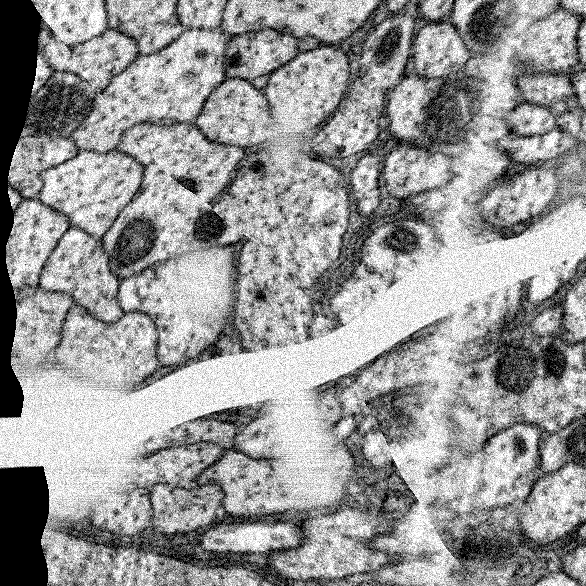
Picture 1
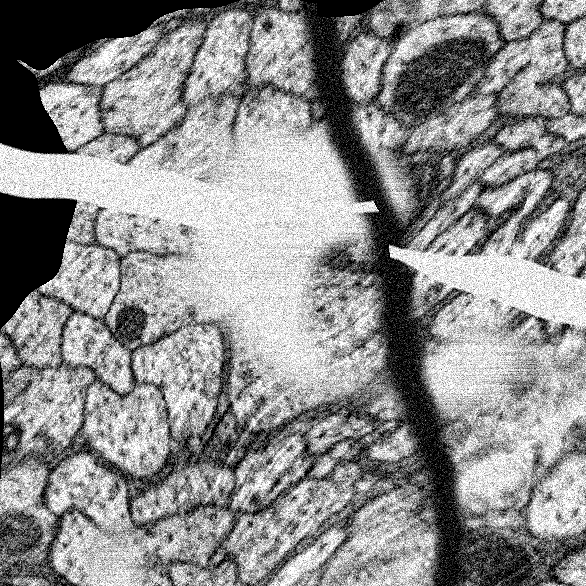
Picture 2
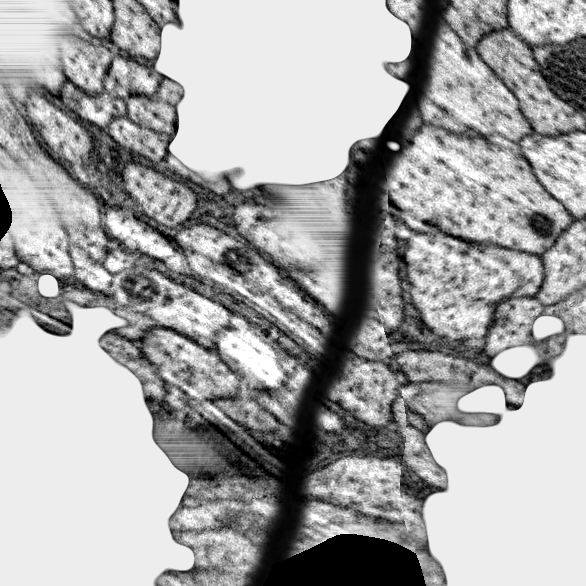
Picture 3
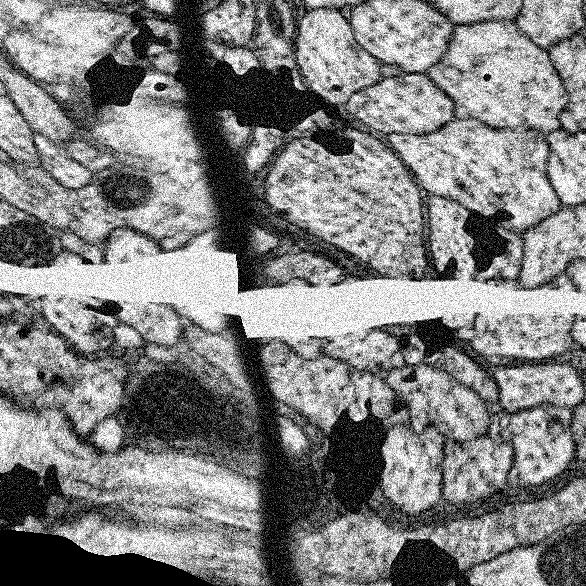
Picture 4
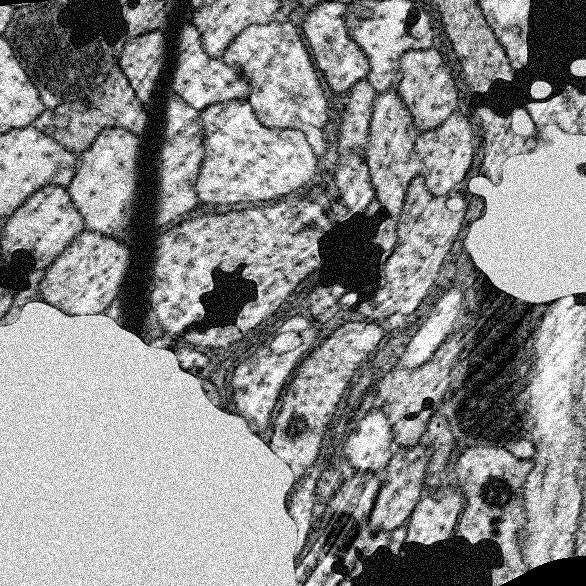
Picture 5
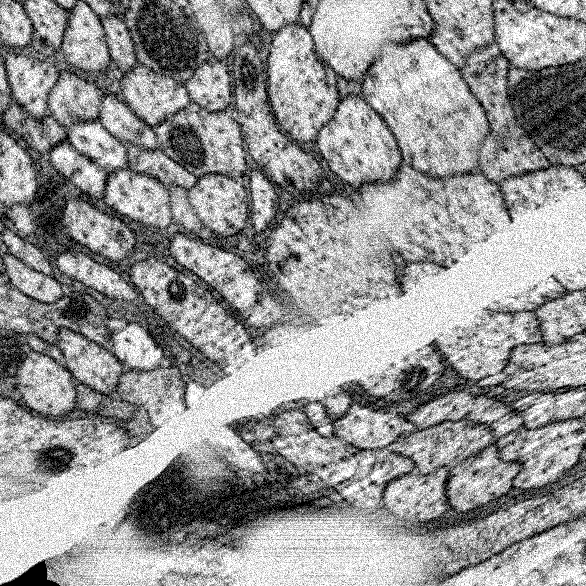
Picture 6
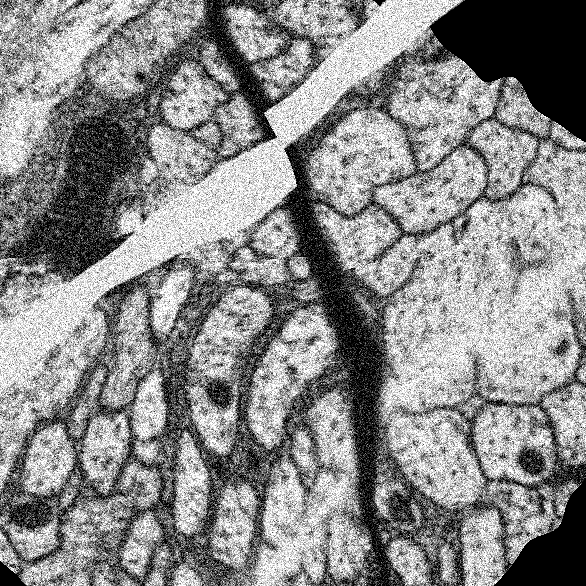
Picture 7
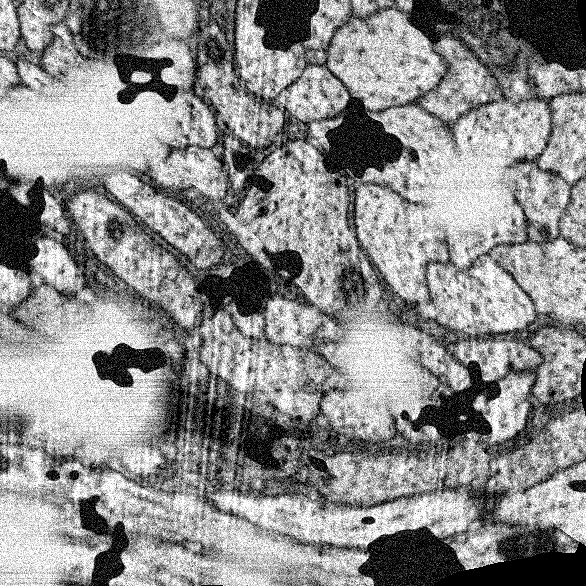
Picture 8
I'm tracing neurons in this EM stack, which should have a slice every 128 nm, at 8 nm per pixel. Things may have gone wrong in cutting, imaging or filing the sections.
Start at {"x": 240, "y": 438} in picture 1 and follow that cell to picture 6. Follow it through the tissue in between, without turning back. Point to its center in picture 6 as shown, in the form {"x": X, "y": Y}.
{"x": 366, "y": 429}

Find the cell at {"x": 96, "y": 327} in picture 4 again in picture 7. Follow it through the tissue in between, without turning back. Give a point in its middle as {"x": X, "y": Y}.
{"x": 49, "y": 464}

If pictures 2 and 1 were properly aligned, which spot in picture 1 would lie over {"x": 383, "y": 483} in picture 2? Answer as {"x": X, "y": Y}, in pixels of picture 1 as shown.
{"x": 381, "y": 496}

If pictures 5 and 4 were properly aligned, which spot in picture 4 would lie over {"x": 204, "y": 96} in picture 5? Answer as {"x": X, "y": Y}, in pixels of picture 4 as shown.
{"x": 526, "y": 238}

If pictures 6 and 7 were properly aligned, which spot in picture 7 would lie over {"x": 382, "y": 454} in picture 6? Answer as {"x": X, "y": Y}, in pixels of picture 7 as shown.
{"x": 217, "y": 151}

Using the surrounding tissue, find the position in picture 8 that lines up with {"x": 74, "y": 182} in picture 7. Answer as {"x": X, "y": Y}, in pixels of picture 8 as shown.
{"x": 198, "y": 441}

